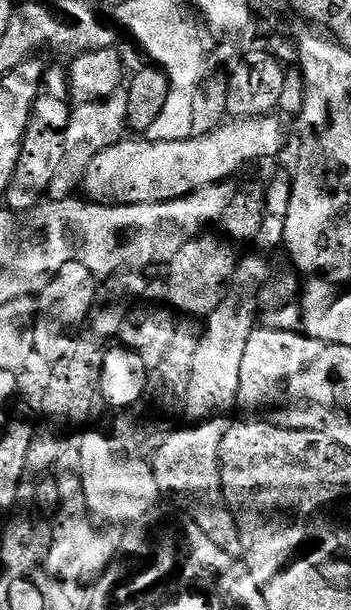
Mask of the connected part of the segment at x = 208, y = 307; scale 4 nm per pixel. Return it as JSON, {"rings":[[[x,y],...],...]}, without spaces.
{"rings":[[[205,231],[200,233],[199,236],[190,239],[190,241],[174,255],[172,261],[166,265],[166,270],[168,270],[166,301],[181,318],[200,317],[199,319],[207,319],[214,311],[214,307],[218,307],[218,303],[222,303],[222,299],[228,294],[228,286],[232,284],[232,280],[236,274],[236,262],[238,260],[238,252],[236,253],[237,246],[233,244],[227,236],[219,233],[219,237],[218,234],[212,232],[213,231]]]}

